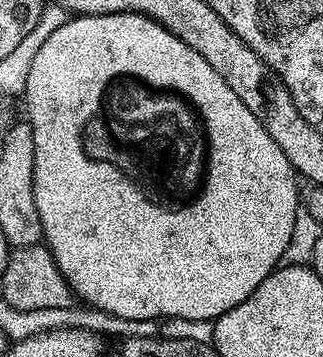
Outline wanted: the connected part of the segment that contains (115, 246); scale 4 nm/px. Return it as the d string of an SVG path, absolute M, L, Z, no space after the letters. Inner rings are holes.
M74 16L67 21L66 25L61 26L58 32L44 44L40 52L36 52L34 66L28 68L28 80L26 81L26 114L30 126L34 130L34 199L36 200L36 212L40 214L40 224L42 225L42 237L44 245L50 251L52 257L64 280L70 285L70 289L85 305L94 306L96 309L106 313L115 314L118 317L126 317L128 320L163 320L170 317L183 317L190 321L208 321L218 318L224 312L236 308L256 288L267 278L272 271L278 269L282 262L284 252L288 248L288 240L292 240L292 224L296 224L296 212L300 209L300 194L298 198L298 182L296 171L293 164L276 148L276 144L271 138L260 129L256 116L248 112L240 104L240 100L234 97L231 90L227 90L223 82L218 81L218 73L210 67L208 60L204 60L196 51L188 50L183 42L180 42L174 34L167 34L161 26L155 26L150 18L139 18L137 16ZM106 38L114 42L114 90L106 90ZM106 118L114 122L114 138L106 138Z

